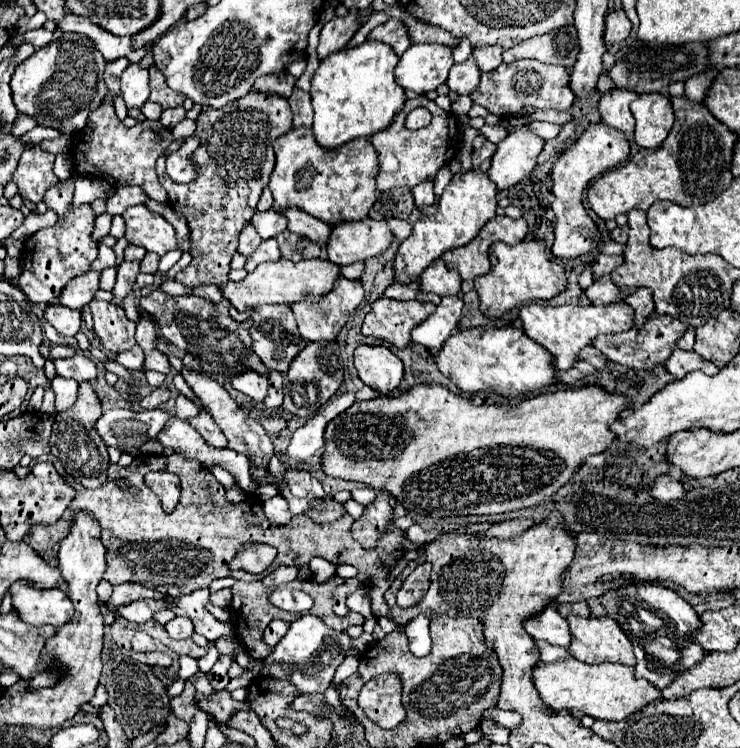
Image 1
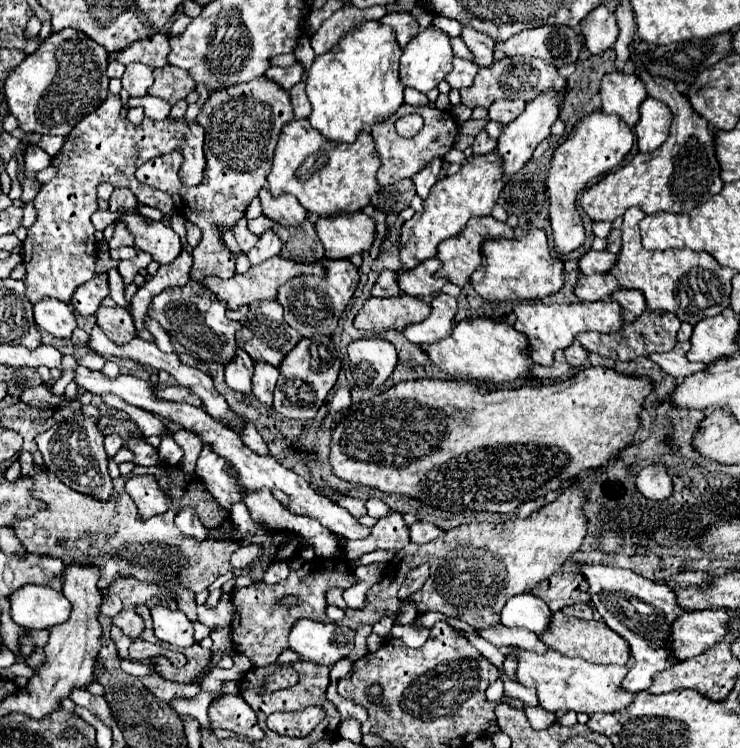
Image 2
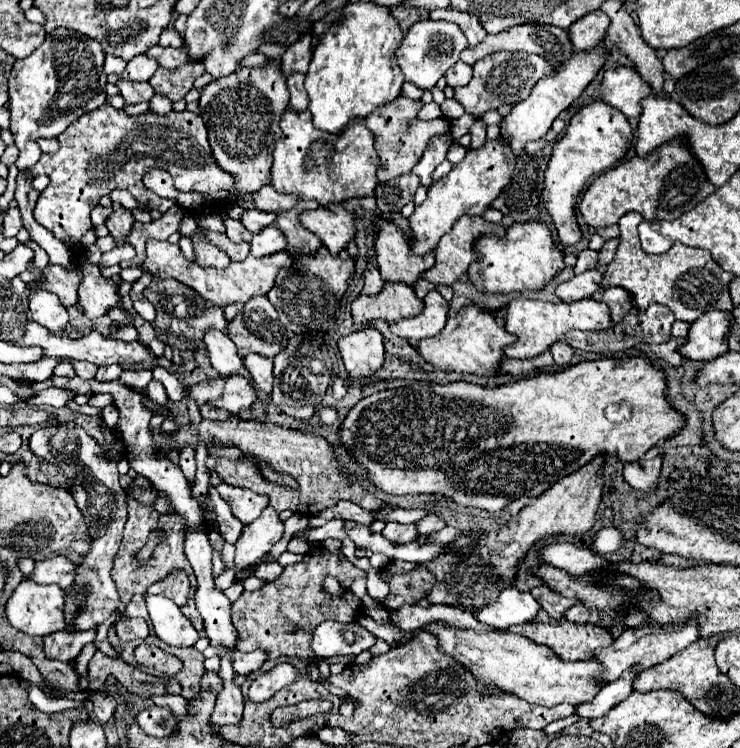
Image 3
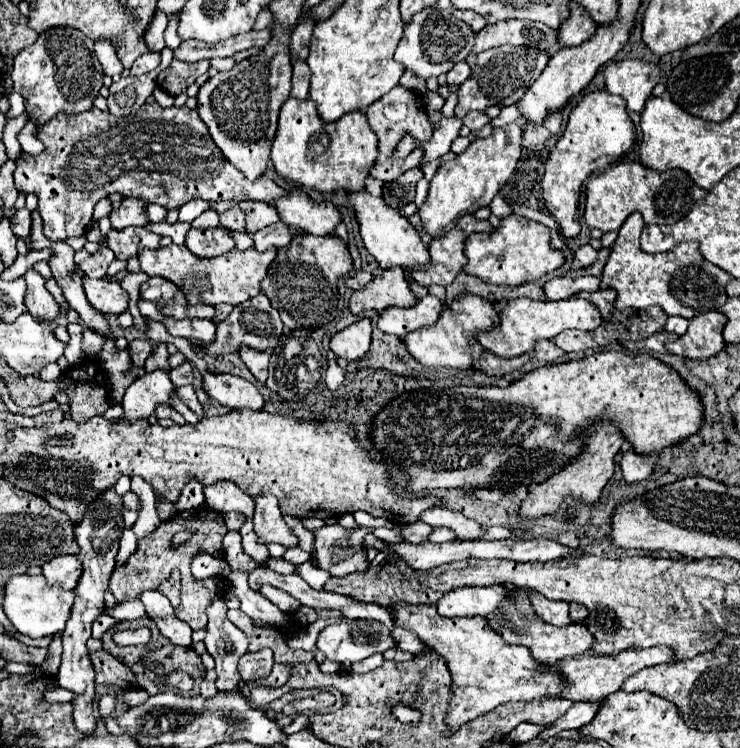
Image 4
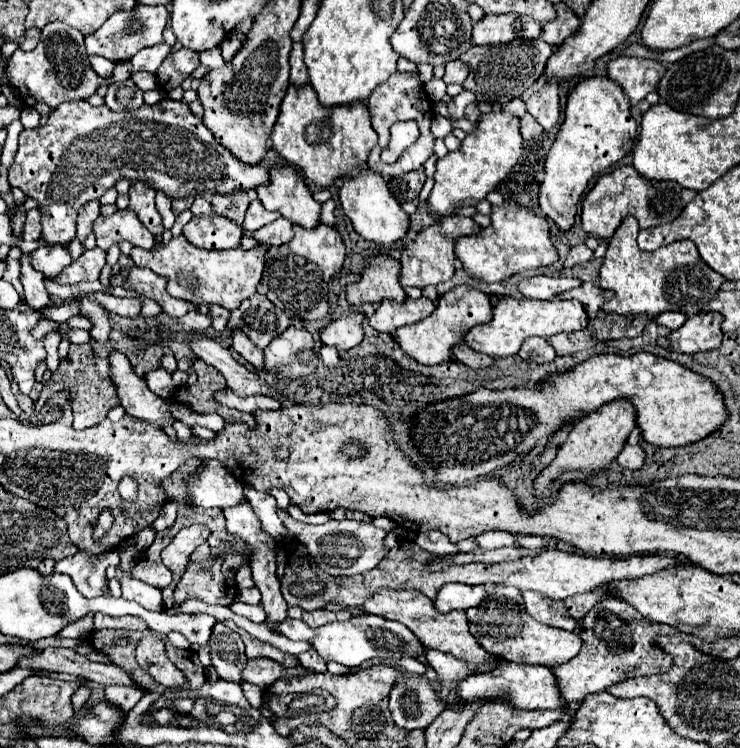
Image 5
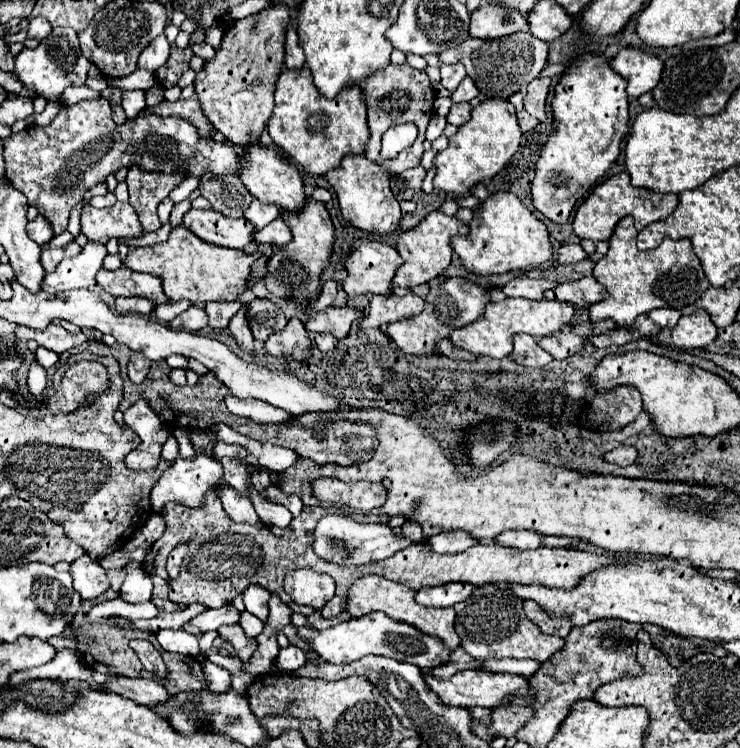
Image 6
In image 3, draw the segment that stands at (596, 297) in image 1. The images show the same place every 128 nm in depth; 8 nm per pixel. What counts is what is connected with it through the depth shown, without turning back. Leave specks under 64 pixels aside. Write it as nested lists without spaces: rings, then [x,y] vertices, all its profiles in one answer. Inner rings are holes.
[[[588,270],[580,276],[574,276],[568,282],[562,282],[556,288],[556,296],[562,298],[564,302],[574,302],[574,300],[584,300],[592,298],[598,290],[602,290],[602,274],[598,270]]]

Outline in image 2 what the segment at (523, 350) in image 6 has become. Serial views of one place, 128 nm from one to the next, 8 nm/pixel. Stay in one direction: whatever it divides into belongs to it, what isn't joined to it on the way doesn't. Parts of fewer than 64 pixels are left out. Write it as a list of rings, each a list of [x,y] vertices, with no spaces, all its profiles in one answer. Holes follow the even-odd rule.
[[[574,342],[572,348],[566,348],[564,350],[566,354],[566,360],[574,366],[574,368],[582,368],[586,362],[588,362],[588,350],[584,346],[580,346],[580,342]]]

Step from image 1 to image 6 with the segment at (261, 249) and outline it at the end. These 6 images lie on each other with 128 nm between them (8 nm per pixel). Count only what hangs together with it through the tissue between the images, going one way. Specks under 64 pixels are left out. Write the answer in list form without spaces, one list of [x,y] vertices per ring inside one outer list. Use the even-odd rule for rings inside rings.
[[[278,216],[276,220],[272,220],[268,226],[264,226],[262,230],[254,232],[254,240],[260,244],[274,244],[274,246],[284,246],[292,240],[290,228],[286,226],[286,222],[282,220],[282,216]]]

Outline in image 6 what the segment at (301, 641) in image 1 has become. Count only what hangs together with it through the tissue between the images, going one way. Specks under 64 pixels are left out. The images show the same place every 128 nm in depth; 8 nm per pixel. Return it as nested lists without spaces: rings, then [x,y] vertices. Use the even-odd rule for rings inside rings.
[[[370,612],[362,618],[352,618],[348,622],[330,626],[326,630],[312,630],[306,626],[300,626],[296,630],[310,644],[312,650],[316,650],[326,662],[332,662],[332,664],[350,664],[364,656],[376,654],[376,656],[394,658],[398,662],[416,664],[418,668],[424,670],[424,668],[440,666],[450,660],[450,650],[444,648],[444,644],[440,644],[440,640],[426,636],[424,632],[420,632],[418,628],[414,628],[410,624],[394,622],[392,618],[388,618],[382,612]]]

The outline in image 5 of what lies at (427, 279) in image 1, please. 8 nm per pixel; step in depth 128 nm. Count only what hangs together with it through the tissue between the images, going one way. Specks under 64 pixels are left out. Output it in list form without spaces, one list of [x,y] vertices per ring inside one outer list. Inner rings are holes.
[[[364,168],[356,178],[344,178],[344,184],[340,188],[340,204],[342,204],[344,214],[352,220],[354,230],[362,238],[374,242],[376,246],[384,246],[384,248],[394,246],[396,242],[400,242],[406,236],[406,232],[410,228],[408,214],[392,198],[382,176],[368,172],[368,168]]]

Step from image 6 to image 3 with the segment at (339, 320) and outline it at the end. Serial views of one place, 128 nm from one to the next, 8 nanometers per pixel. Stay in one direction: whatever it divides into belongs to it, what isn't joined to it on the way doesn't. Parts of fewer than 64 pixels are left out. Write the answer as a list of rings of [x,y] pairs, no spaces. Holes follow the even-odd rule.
[[[374,328],[358,330],[338,340],[338,348],[350,378],[366,386],[374,382],[374,374],[384,366],[384,336]]]

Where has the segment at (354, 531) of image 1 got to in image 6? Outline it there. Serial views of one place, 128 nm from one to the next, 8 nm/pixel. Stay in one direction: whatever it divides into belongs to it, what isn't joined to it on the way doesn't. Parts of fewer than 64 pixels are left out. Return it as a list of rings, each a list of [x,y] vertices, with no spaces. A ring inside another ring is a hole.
[[[442,532],[436,536],[428,538],[428,544],[434,552],[438,554],[456,554],[456,552],[464,552],[466,548],[474,546],[478,540],[470,538],[464,532]]]

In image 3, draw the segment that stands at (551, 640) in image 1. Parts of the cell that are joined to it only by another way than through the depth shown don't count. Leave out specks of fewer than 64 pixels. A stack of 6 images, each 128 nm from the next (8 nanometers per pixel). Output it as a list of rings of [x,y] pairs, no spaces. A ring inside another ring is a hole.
[[[516,588],[504,590],[494,604],[488,608],[476,610],[474,616],[480,618],[480,622],[490,624],[498,630],[506,630],[516,624],[526,624],[536,618],[538,610],[542,606],[530,596],[530,592],[520,592]]]

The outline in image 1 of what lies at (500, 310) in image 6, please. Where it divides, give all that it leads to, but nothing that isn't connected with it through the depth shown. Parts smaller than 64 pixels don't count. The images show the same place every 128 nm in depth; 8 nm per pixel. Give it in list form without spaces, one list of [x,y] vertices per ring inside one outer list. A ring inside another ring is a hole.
[[[626,302],[616,304],[590,304],[590,306],[540,306],[528,304],[520,308],[520,320],[524,332],[538,344],[542,344],[554,358],[558,370],[570,370],[580,358],[580,350],[588,346],[600,334],[616,334],[634,326],[634,310]]]

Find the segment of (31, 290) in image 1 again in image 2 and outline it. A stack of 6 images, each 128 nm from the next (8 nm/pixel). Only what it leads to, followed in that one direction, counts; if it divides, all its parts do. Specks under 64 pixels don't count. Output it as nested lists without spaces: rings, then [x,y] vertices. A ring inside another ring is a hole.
[[[110,94],[104,104],[88,114],[72,132],[66,136],[62,154],[54,158],[52,164],[60,168],[58,176],[48,184],[40,186],[40,192],[34,198],[38,216],[28,236],[24,240],[24,266],[26,266],[26,298],[34,304],[44,298],[56,298],[60,302],[70,302],[72,292],[96,276],[96,230],[90,222],[90,216],[98,210],[96,204],[96,186],[102,182],[120,184],[130,188],[140,204],[148,204],[164,212],[164,216],[174,214],[174,200],[148,184],[136,180],[136,170],[150,158],[168,154],[182,148],[184,154],[184,184],[200,184],[204,172],[204,130],[200,124],[186,124],[184,120],[150,120],[144,118],[138,126],[120,118],[120,96]]]

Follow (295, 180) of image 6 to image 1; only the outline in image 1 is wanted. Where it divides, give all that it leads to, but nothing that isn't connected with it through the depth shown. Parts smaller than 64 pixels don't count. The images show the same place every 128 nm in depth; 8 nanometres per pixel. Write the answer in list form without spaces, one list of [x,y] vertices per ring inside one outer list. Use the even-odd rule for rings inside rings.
[[[360,220],[342,222],[332,226],[332,236],[328,244],[328,260],[346,266],[354,262],[364,262],[372,256],[380,256],[394,240],[388,230],[386,220]]]

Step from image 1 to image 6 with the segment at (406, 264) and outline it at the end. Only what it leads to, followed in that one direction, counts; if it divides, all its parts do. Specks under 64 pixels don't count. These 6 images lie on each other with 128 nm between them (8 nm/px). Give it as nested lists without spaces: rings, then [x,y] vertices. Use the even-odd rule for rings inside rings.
[[[484,100],[472,110],[472,118],[450,138],[450,146],[434,158],[434,188],[452,198],[470,196],[474,186],[484,178],[494,178],[508,164],[520,146],[520,138],[522,130],[516,122],[514,106],[506,100]]]

